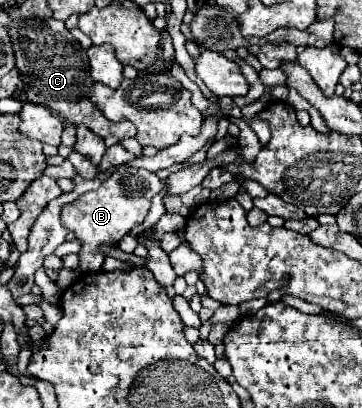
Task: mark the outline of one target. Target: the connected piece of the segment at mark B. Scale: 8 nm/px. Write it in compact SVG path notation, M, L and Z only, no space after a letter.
M120 165L108 179L102 181L100 189L84 193L80 199L64 205L62 223L66 229L76 233L76 239L82 243L80 255L80 269L82 273L96 273L102 267L104 255L100 253L100 243L116 245L136 223L142 223L150 211L150 201L154 195L162 191L164 183L158 179L156 173L134 169L128 165Z

